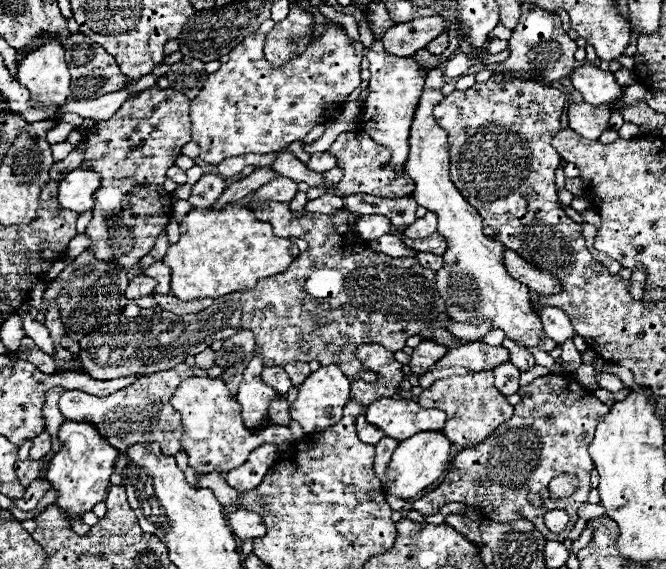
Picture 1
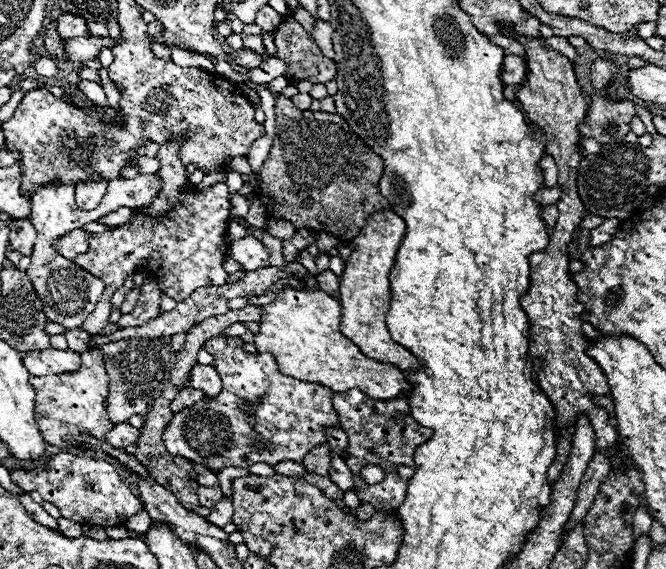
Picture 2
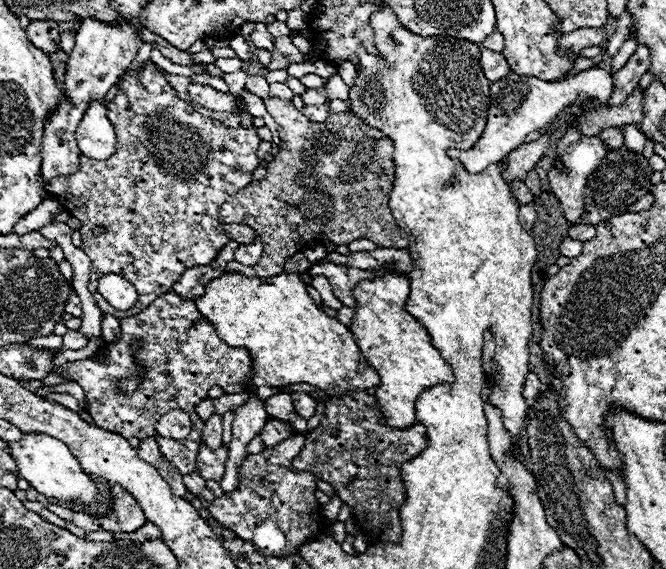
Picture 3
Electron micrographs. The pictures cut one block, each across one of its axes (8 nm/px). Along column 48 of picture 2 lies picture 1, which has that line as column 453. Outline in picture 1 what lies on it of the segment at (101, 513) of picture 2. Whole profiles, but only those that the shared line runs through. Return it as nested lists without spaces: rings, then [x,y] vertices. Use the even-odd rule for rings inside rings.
[[[540,376],[532,384],[518,390],[522,400],[514,406],[512,418],[502,424],[486,442],[466,448],[454,456],[444,482],[430,494],[412,504],[412,510],[422,516],[438,514],[448,502],[460,502],[478,510],[484,518],[494,522],[512,522],[528,518],[546,536],[546,540],[564,542],[570,528],[560,534],[550,532],[544,526],[544,514],[548,510],[566,510],[570,522],[576,522],[576,510],[588,500],[590,472],[595,465],[588,456],[588,446],[594,440],[596,426],[610,408],[602,404],[590,390],[586,390],[574,376]],[[560,474],[572,474],[578,478],[578,486],[570,498],[552,498],[548,492],[550,480]],[[528,494],[542,494],[544,504],[534,508],[528,504]]]

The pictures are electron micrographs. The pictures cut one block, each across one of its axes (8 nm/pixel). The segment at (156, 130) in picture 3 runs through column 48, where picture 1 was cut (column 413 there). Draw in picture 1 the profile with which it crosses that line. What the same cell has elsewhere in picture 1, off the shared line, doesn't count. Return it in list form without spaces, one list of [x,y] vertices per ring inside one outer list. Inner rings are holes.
[[[342,132],[336,142],[328,148],[330,156],[336,158],[336,166],[342,168],[344,176],[336,184],[336,196],[350,196],[350,194],[372,194],[380,198],[408,198],[414,192],[414,180],[404,172],[396,174],[388,164],[392,152],[386,146],[376,144],[370,136],[360,132]]]

